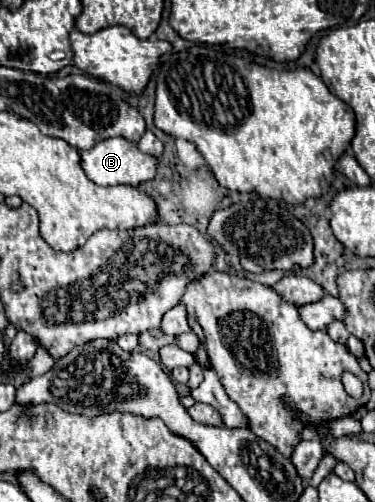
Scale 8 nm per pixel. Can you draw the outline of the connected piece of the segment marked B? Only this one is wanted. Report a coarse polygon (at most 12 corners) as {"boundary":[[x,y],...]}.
{"boundary":[[126,138],[82,152],[98,186],[138,186],[154,178],[158,160]]}

